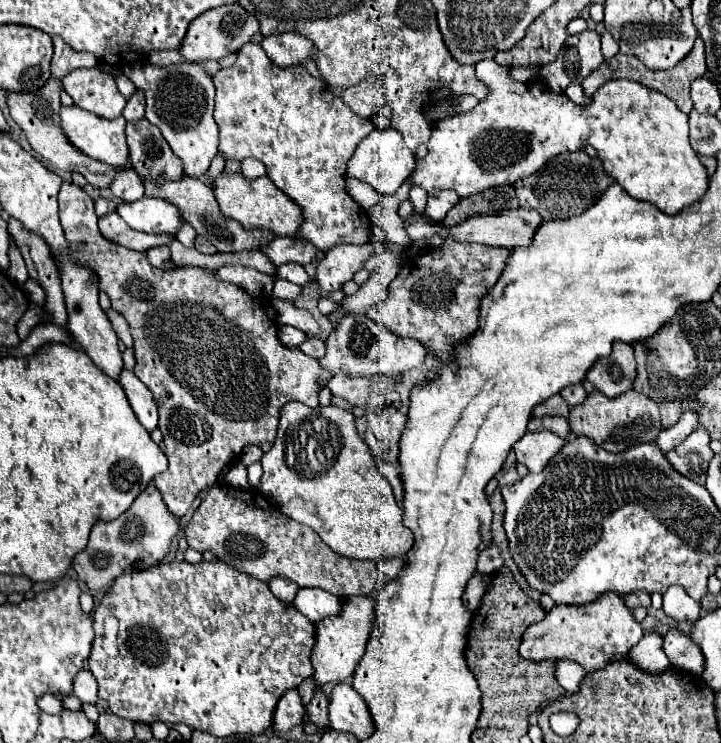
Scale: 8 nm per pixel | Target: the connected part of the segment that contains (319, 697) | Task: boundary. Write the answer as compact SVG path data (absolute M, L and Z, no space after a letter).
M318 686L316 692L314 692L312 702L306 708L308 720L314 722L314 724L318 724L318 726L326 726L328 724L328 704L330 704L328 694Z

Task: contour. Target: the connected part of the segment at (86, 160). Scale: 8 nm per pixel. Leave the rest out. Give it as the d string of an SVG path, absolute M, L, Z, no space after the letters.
M48 80L38 92L8 92L10 116L24 130L30 146L42 158L46 158L50 164L54 164L60 170L80 172L94 188L108 188L112 184L112 180L116 178L116 174L122 172L122 168L102 164L102 162L82 154L78 148L74 148L74 144L70 144L70 140L64 136L62 126L60 126L60 94L62 94L62 90L64 88L62 88L60 80Z

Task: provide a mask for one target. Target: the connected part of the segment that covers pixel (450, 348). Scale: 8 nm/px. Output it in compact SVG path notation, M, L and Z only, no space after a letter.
M448 236L442 246L426 248L408 258L390 284L388 296L368 316L400 338L422 342L440 364L452 364L456 360L456 346L478 330L480 302L502 276L508 256L510 250L506 248L458 242Z

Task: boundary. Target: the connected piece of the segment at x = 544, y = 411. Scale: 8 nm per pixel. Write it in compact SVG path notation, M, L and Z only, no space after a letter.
M556 394L556 396L550 396L548 400L540 402L538 406L534 406L532 416L534 418L540 418L540 416L568 416L568 410L570 410L570 406L564 402L564 398L560 394Z

